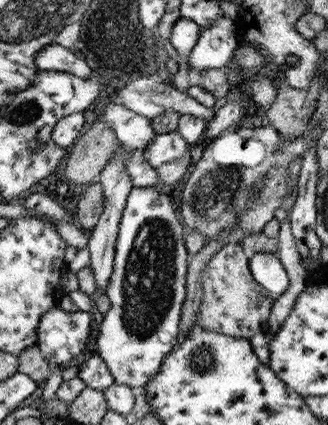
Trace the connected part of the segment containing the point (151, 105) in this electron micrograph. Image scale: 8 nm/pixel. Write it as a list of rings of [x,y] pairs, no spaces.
[[[151,77],[130,81],[117,95],[124,107],[148,119],[162,115],[164,111],[174,111],[180,116],[194,115],[208,125],[215,113],[212,108],[204,107],[186,92],[180,92],[173,85]]]

